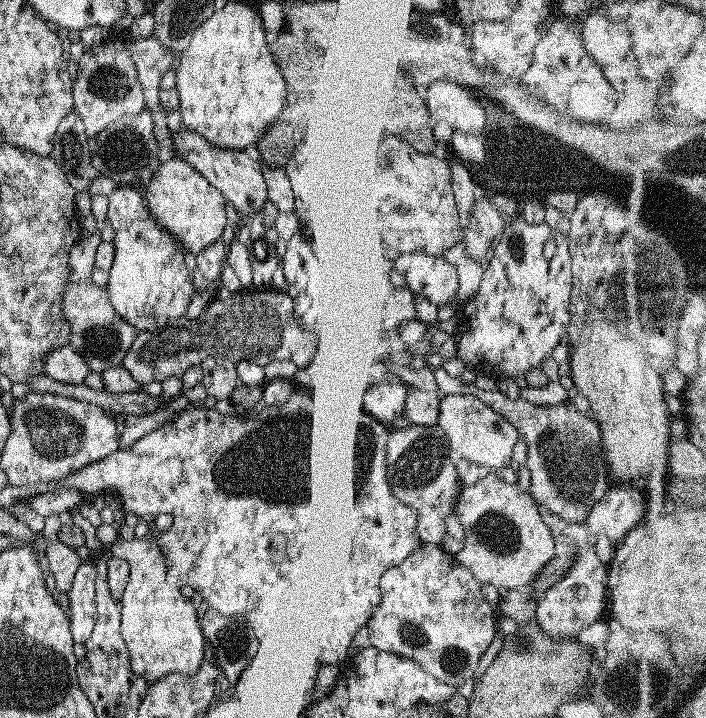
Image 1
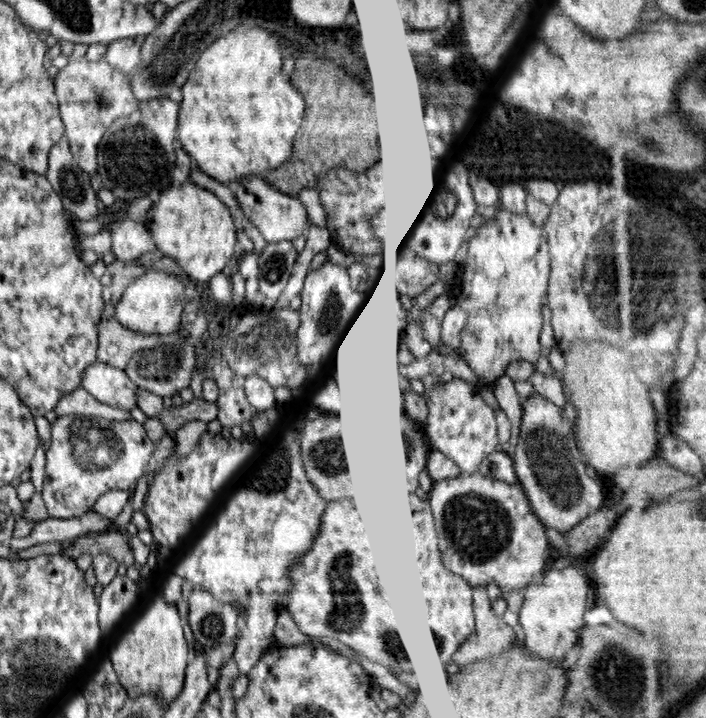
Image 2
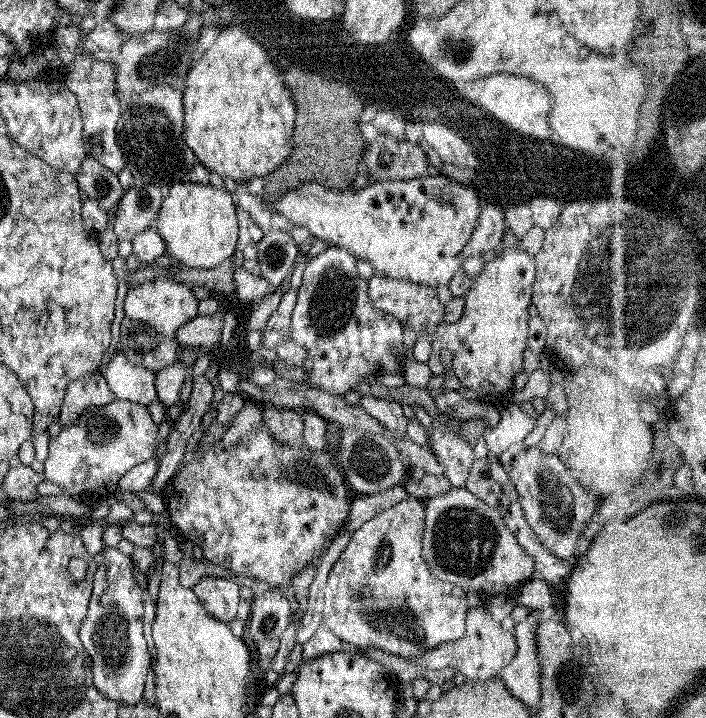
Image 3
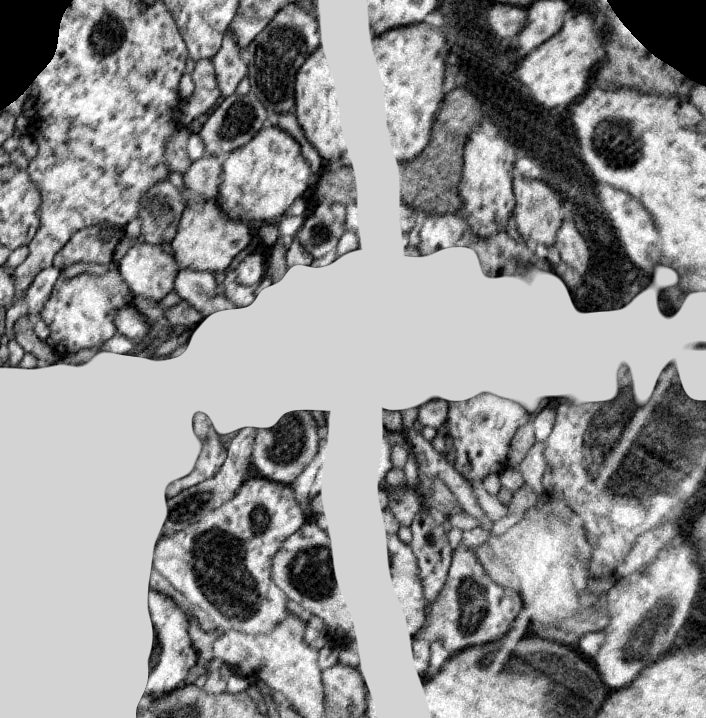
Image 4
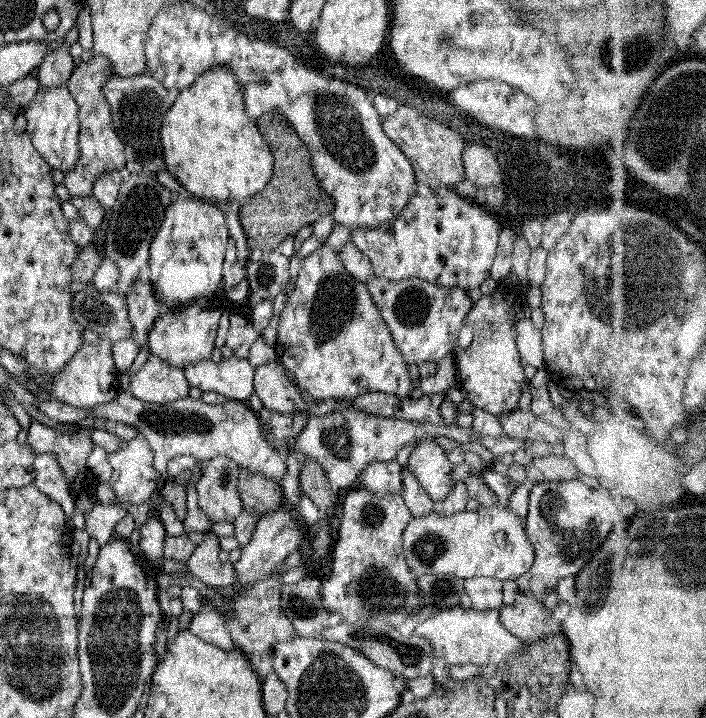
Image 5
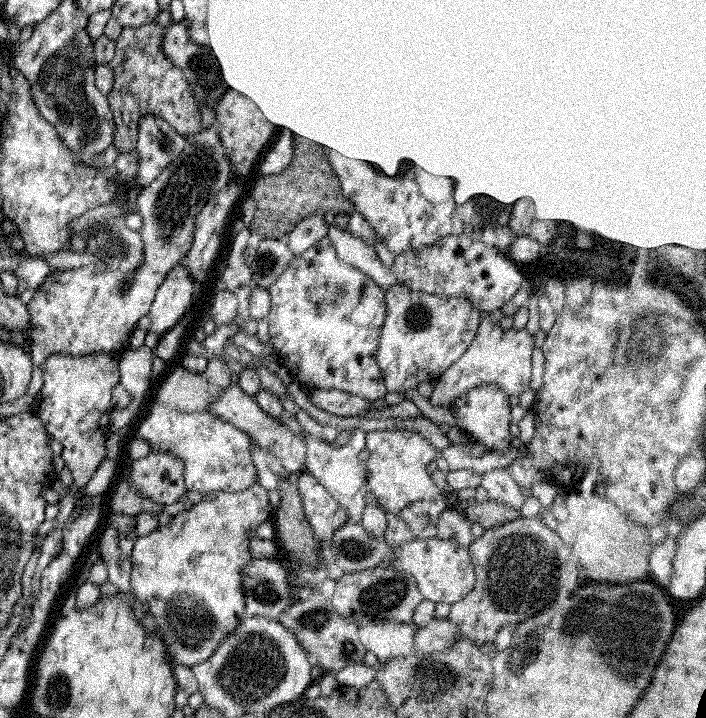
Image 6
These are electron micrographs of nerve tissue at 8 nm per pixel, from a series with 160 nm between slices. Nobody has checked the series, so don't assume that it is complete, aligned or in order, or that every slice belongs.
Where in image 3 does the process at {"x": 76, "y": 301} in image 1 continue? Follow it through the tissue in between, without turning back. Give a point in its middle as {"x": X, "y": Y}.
{"x": 205, "y": 332}

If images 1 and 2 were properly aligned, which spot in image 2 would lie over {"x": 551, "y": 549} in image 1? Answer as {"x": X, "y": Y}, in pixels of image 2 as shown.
{"x": 533, "y": 536}

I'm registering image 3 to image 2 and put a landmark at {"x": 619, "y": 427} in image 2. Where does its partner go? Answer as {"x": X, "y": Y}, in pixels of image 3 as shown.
{"x": 607, "y": 434}

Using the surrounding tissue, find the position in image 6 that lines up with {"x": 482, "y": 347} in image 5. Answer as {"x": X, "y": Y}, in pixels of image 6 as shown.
{"x": 473, "y": 374}

